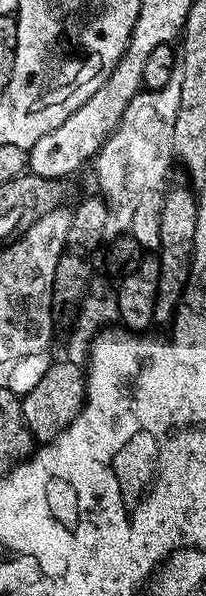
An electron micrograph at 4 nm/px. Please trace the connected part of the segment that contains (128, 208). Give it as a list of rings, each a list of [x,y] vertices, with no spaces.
[[[174,71],[159,91],[145,89],[137,93],[135,99],[127,103],[127,111],[123,111],[116,129],[92,162],[91,169],[97,172],[97,185],[101,188],[99,193],[107,207],[105,231],[110,238],[128,234],[131,218],[143,195],[158,192],[166,184],[169,164],[175,161],[173,140],[175,115],[179,115],[179,87],[183,87],[183,75]]]

